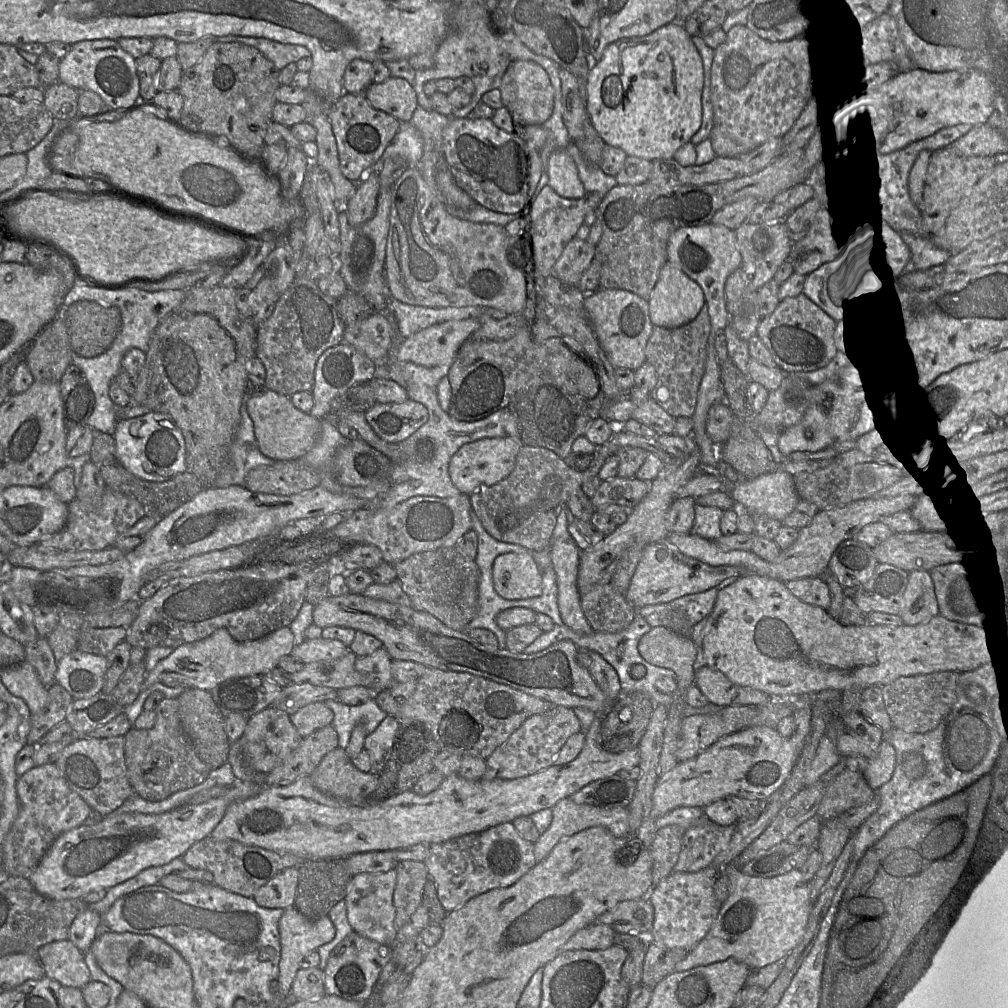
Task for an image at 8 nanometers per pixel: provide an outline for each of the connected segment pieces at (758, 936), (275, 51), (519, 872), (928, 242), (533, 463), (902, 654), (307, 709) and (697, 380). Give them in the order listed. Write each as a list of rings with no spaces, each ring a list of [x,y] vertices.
[[[799,869],[774,877],[739,873],[732,893],[721,905],[710,930],[675,965],[673,972],[687,971],[728,958],[735,958],[751,969],[782,962],[801,942],[813,906],[809,881]]]
[[[227,35],[217,36],[217,42],[240,42],[252,46],[269,59],[278,70],[311,55],[302,45],[283,44],[267,38]]]
[[[512,822],[502,823],[481,832],[469,833],[441,843],[430,844],[429,854],[424,860],[429,878],[436,885],[438,899],[447,913],[489,890],[513,885],[528,873],[536,863],[534,845],[519,835]]]
[[[903,232],[906,243],[913,250],[913,271],[924,271],[946,264],[952,254],[937,247],[930,236]]]
[[[619,425],[610,440],[598,446],[593,454],[573,455],[569,460],[560,458],[546,448],[522,445],[515,467],[506,478],[469,495],[471,509],[496,540],[518,544],[535,552],[543,551],[549,546],[557,517],[567,505],[570,494],[580,488],[585,480],[597,476],[606,460],[627,446],[654,453],[665,463],[672,461],[655,437],[645,438],[627,432],[623,425]]]
[[[744,573],[734,583],[719,591],[713,610],[709,615],[709,632],[703,640],[703,651],[706,665],[721,671],[730,681],[740,686],[755,688],[768,693],[775,698],[812,697],[814,694],[827,689],[843,692],[849,688],[864,689],[868,687],[882,687],[900,677],[925,675],[937,672],[963,673],[985,666],[991,660],[991,639],[982,630],[969,625],[947,620],[939,615],[917,625],[901,625],[897,627],[883,625],[842,625],[838,619],[832,617],[827,610],[803,602],[787,587],[788,582],[776,580],[755,573]]]
[[[315,702],[300,708],[290,715],[290,720],[302,738],[306,738],[315,731],[330,725],[334,713],[325,702]]]
[[[707,302],[698,316],[690,323],[673,329],[653,328],[647,342],[646,362],[655,367],[658,382],[651,391],[650,397],[675,419],[690,417],[695,412],[698,390],[705,372],[707,359],[707,343],[711,333],[711,320]]]

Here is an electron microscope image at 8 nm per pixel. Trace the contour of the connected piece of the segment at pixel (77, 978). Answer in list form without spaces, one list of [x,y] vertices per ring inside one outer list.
[[[70,940],[48,943],[38,949],[45,976],[62,986],[82,989],[91,981],[84,954]]]

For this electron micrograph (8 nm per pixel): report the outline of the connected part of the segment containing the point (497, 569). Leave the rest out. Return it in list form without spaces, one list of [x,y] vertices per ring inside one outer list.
[[[529,551],[497,556],[492,578],[495,591],[504,599],[523,600],[542,593],[543,570]]]

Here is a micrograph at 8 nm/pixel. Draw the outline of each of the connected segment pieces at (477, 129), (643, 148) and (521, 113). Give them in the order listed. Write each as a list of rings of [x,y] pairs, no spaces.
[[[451,117],[443,131],[443,153],[457,185],[477,204],[499,213],[521,211],[534,195],[545,171],[537,149],[516,132],[499,129],[486,118]]]
[[[674,21],[648,35],[622,39],[604,49],[601,60],[589,72],[587,109],[594,128],[607,145],[645,160],[674,159],[676,151],[691,142],[701,126],[703,85],[702,57],[684,24]]]
[[[530,60],[512,63],[502,77],[499,87],[501,99],[511,115],[515,125],[543,125],[554,110],[555,90],[546,70]]]

